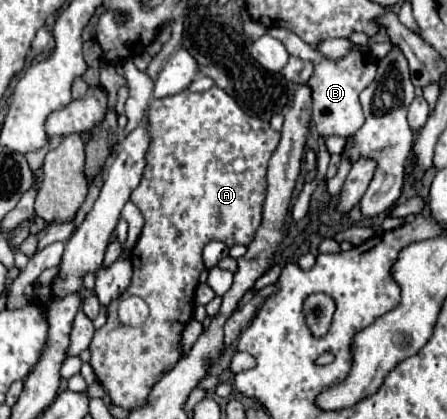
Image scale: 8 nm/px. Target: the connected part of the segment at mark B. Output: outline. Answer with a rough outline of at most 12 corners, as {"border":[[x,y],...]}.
{"border":[[271,27],[293,57],[313,61],[317,133],[353,137],[375,59],[355,49],[331,62],[293,31]]}

